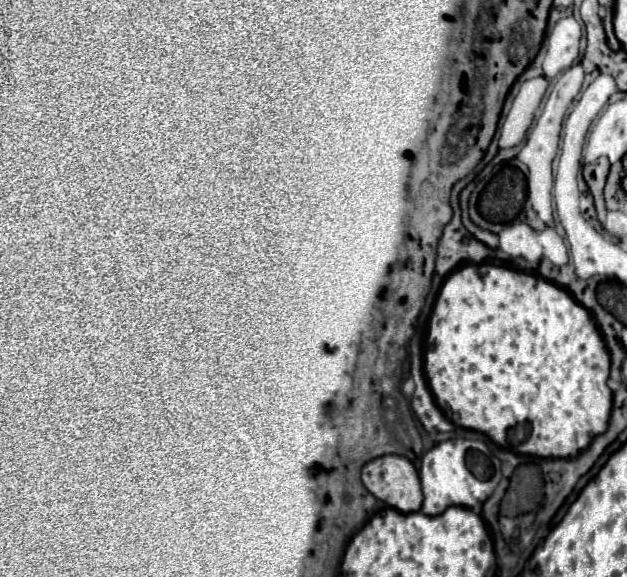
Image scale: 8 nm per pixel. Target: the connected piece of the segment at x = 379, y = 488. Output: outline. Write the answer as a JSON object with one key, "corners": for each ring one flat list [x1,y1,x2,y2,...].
{"corners":[[380,456,362,468,364,486,382,502,400,512,418,512,422,506,422,490,418,472,408,458]]}

